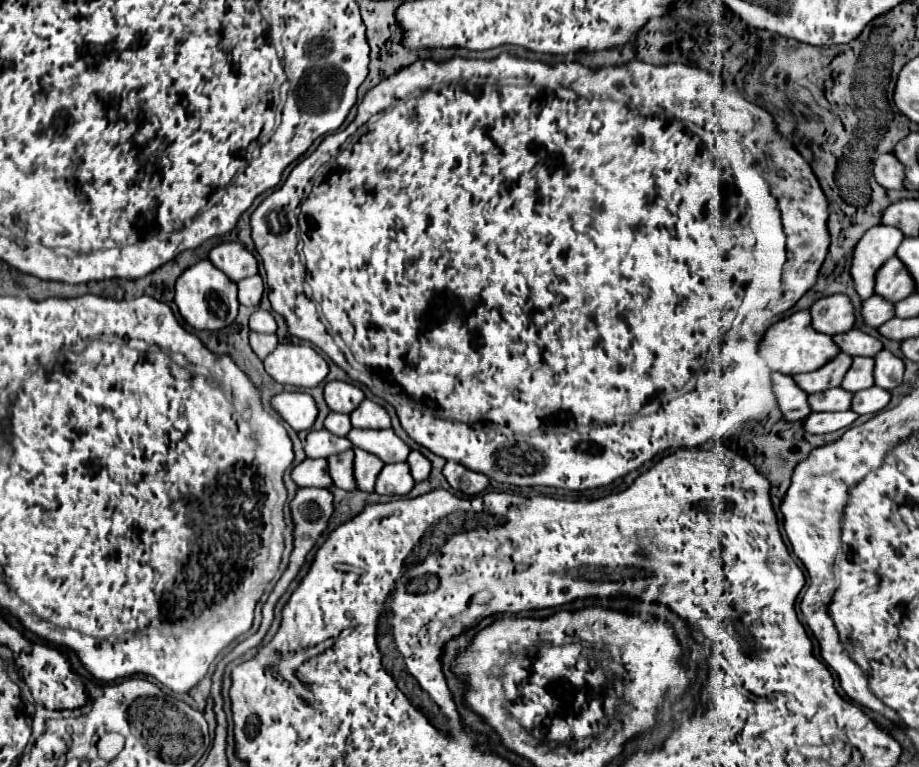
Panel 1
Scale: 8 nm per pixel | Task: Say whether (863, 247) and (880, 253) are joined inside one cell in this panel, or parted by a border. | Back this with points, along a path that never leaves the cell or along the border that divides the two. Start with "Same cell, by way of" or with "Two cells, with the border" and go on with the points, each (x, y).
Same cell, by way of (872, 253)

